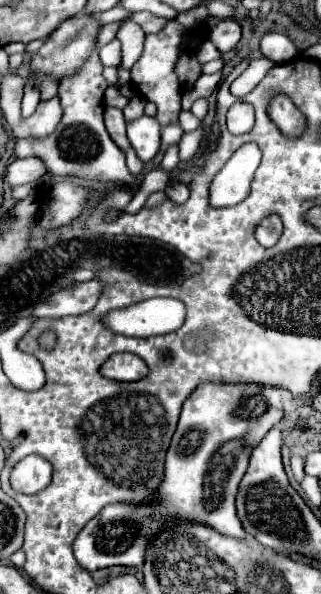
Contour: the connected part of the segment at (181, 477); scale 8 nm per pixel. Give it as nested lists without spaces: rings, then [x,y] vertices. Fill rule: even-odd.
[[[202,383],[182,407],[178,429],[164,461],[164,477],[148,505],[134,503],[112,503],[78,533],[74,541],[74,555],[84,569],[90,573],[102,567],[126,565],[142,567],[146,549],[160,531],[172,523],[200,523],[214,531],[248,539],[238,515],[236,515],[236,493],[246,473],[252,449],[264,439],[264,435],[284,419],[282,391],[278,387],[256,387],[256,385],[226,385],[226,383]],[[240,439],[240,441],[238,441]],[[230,441],[238,443],[238,451],[232,457],[234,465],[226,465],[226,475],[212,475],[214,455]]]

